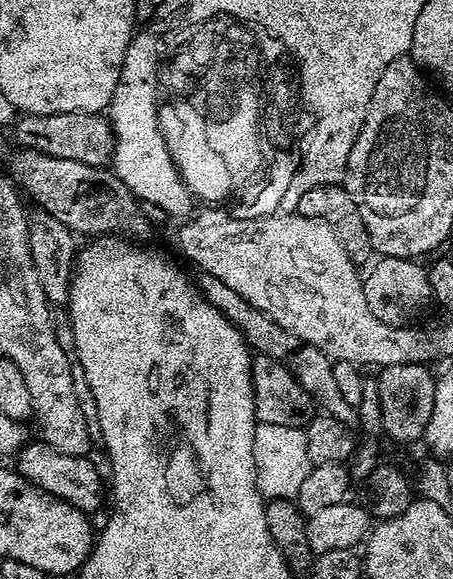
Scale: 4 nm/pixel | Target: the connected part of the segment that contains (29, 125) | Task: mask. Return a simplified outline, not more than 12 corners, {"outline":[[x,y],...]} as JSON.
{"outline":[[90,112],[17,119],[21,149],[103,169],[112,128]]}

